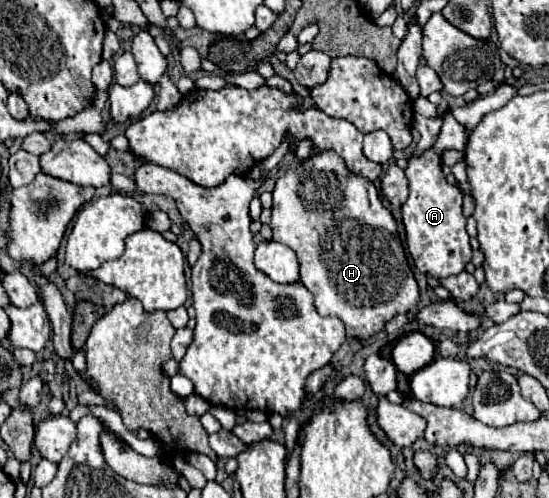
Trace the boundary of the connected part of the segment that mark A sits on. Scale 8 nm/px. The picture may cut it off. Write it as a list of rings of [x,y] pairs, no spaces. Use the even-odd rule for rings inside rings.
[[[450,110],[443,115],[442,130],[432,150],[424,152],[420,158],[410,158],[410,164],[406,168],[406,178],[410,180],[410,196],[402,206],[408,250],[414,258],[414,264],[420,272],[432,274],[434,278],[458,274],[472,260],[470,236],[466,232],[466,218],[462,214],[462,194],[456,186],[446,182],[440,162],[440,154],[444,150],[454,148],[462,152],[468,142],[464,126],[458,124],[448,111]]]

